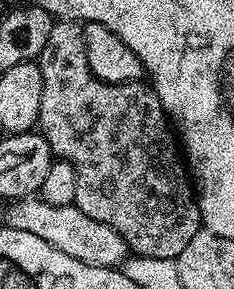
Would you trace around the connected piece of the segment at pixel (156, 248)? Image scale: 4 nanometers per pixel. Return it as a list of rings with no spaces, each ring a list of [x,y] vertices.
[[[55,21],[52,32],[48,35],[48,41],[45,42],[36,61],[40,68],[40,76],[44,76],[44,92],[40,96],[40,116],[38,117],[37,129],[48,140],[51,155],[63,162],[70,162],[72,168],[76,168],[76,200],[74,205],[80,208],[80,212],[92,216],[92,220],[100,220],[100,224],[108,224],[112,228],[116,228],[116,232],[126,241],[127,251],[133,252],[137,257],[178,259],[180,252],[184,252],[184,247],[192,241],[192,236],[196,236],[196,232],[203,229],[202,217],[198,211],[198,200],[192,185],[192,178],[188,173],[187,163],[180,153],[175,131],[172,129],[164,108],[158,97],[155,96],[153,89],[142,80],[137,82],[105,82],[96,77],[88,68],[88,56],[84,48],[82,26],[77,22]]]

